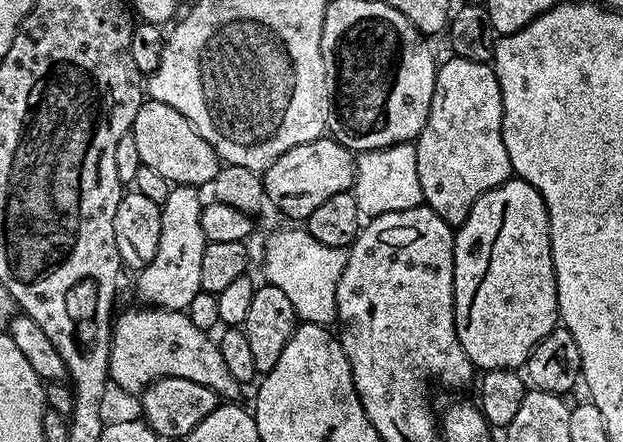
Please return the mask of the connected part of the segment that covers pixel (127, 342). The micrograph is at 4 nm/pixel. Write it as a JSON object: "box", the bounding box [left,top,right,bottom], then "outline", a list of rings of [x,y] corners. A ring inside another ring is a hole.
{"box":[109,307,241,401],"outline":[[[138,307],[132,312],[120,311],[113,324],[109,380],[114,387],[116,384],[123,392],[139,394],[150,386],[152,380],[172,376],[189,378],[189,382],[209,386],[209,390],[213,390],[216,397],[224,401],[240,399],[241,385],[233,374],[229,374],[229,366],[225,366],[225,358],[221,358],[218,343],[212,337],[210,340],[187,317],[186,311],[168,312],[166,308]]]}

